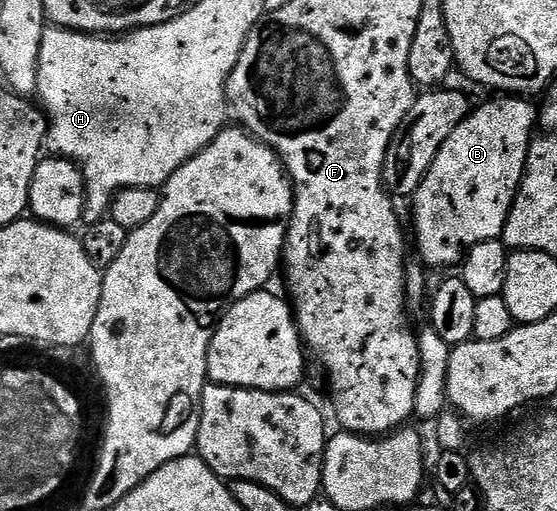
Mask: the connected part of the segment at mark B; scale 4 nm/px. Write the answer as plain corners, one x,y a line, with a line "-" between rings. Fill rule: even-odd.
493,97
490,103
478,106
469,112
469,115
457,128
451,133
451,137
447,137
447,141
443,141
443,145
439,149
437,156
433,158
431,169
423,177
423,181
419,185
416,195
412,196
413,203
413,231
417,234
417,251
421,254
420,262
426,268
429,267
453,267
456,268
464,259
466,251
470,251
475,245
479,245
483,241
491,241
492,239
501,239
503,229
507,225
507,217
511,213
511,205
515,201
517,191
521,188
521,179
525,176
525,162
529,156
529,144
534,138
533,126
536,128
539,123
539,111
536,106
532,107
525,97

